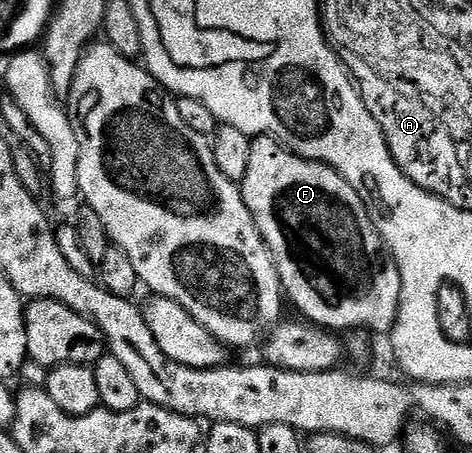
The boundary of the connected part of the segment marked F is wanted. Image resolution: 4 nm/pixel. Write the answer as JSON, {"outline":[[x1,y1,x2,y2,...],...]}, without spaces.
{"outline":[[257,137,252,140,249,147,249,171,245,171,245,179,241,182,245,207,253,215,269,251,275,256,275,266,279,272,279,282,283,284,283,291,288,302,291,301,300,309,302,316,312,325,318,325,320,329,328,331,366,331,368,334,375,333,390,334,391,328,395,326,397,311,401,303,401,271,393,259,390,249,381,239,381,235,373,227,371,222,371,210,368,209,363,196,348,183,335,169,323,165,319,161,307,161,303,157,292,153,290,149,284,149,278,141,271,137]]}

